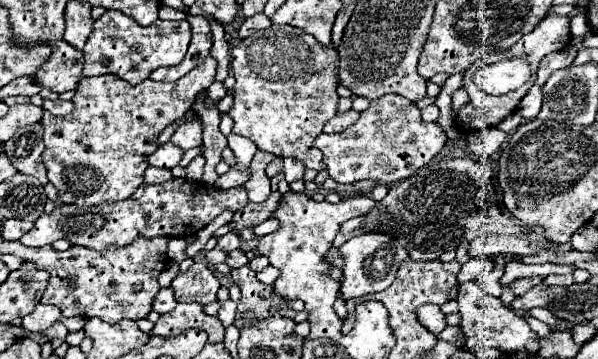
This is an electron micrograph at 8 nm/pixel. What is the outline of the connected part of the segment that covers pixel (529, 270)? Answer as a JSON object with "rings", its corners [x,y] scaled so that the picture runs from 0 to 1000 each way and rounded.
{"rings":[[[856,724],[846,735],[846,758],[836,774],[839,797],[853,797],[866,774],[890,769],[915,769],[920,763],[943,766],[957,763],[963,747],[953,738],[931,735],[870,735],[866,724]]]}

